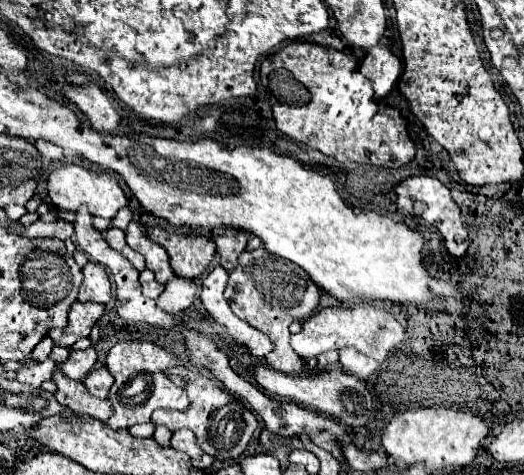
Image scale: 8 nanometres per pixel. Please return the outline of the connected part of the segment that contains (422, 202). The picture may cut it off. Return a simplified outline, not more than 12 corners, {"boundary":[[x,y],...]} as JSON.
{"boundary":[[430,176],[396,186],[404,212],[428,220],[452,256],[468,250],[462,212]]}

